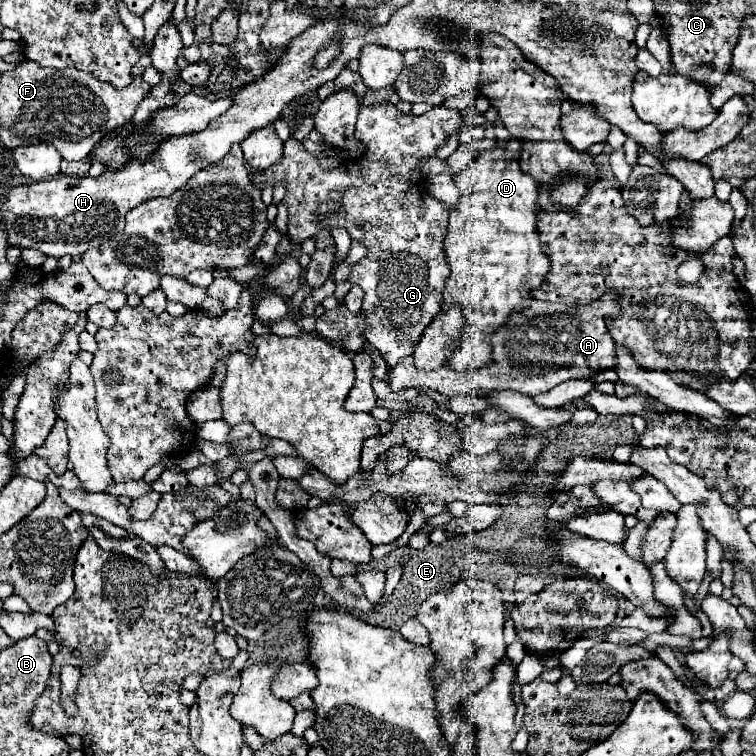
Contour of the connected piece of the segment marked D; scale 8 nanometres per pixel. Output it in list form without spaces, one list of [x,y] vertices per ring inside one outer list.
[[[512,138],[506,146],[496,144],[478,154],[478,158],[458,176],[454,176],[454,184],[460,190],[460,202],[450,212],[448,232],[444,236],[444,254],[450,264],[450,276],[446,280],[444,292],[444,310],[452,304],[462,306],[464,314],[464,334],[460,338],[458,350],[454,350],[448,358],[448,366],[458,372],[476,370],[490,360],[490,342],[486,340],[490,332],[494,332],[502,322],[506,322],[512,310],[526,308],[526,300],[530,298],[530,290],[540,286],[544,276],[550,270],[550,258],[542,252],[540,234],[536,228],[538,222],[538,186],[536,182],[522,174],[520,170],[520,154],[522,154],[522,140]]]

